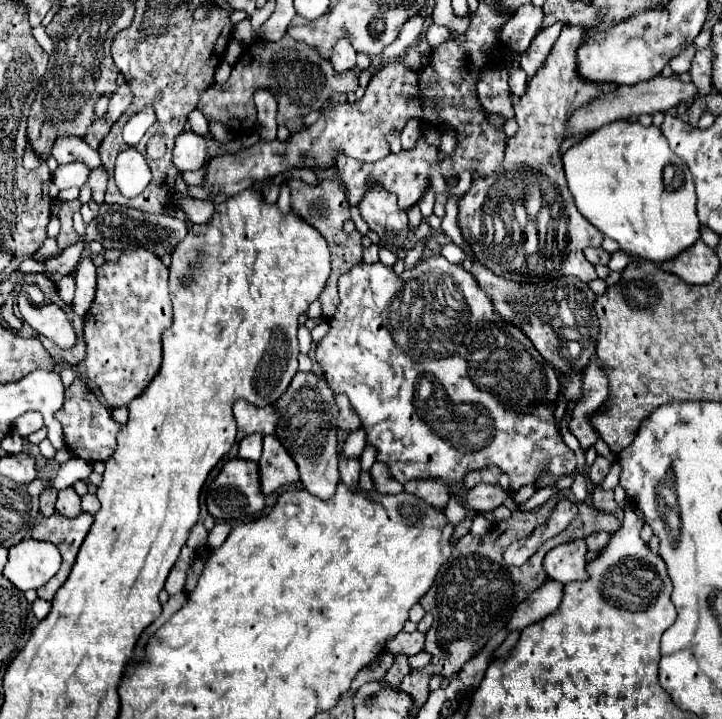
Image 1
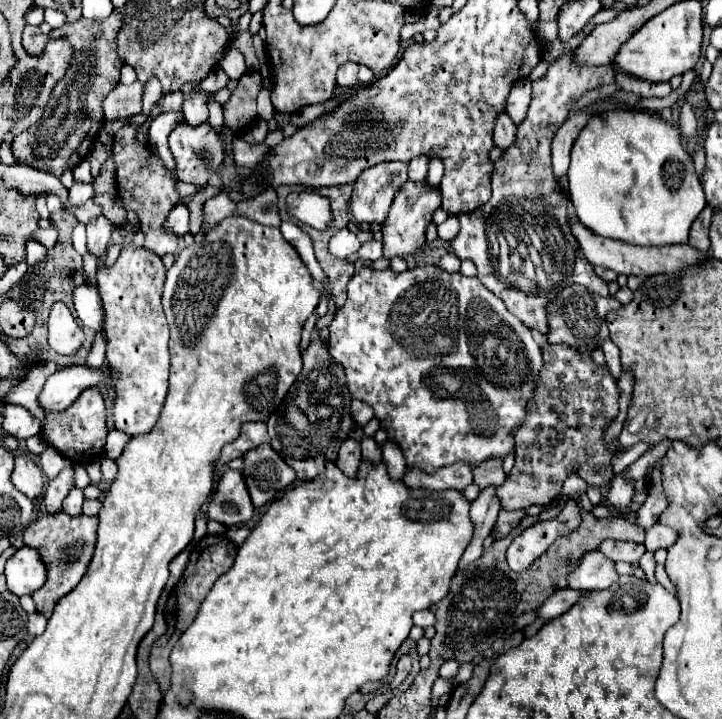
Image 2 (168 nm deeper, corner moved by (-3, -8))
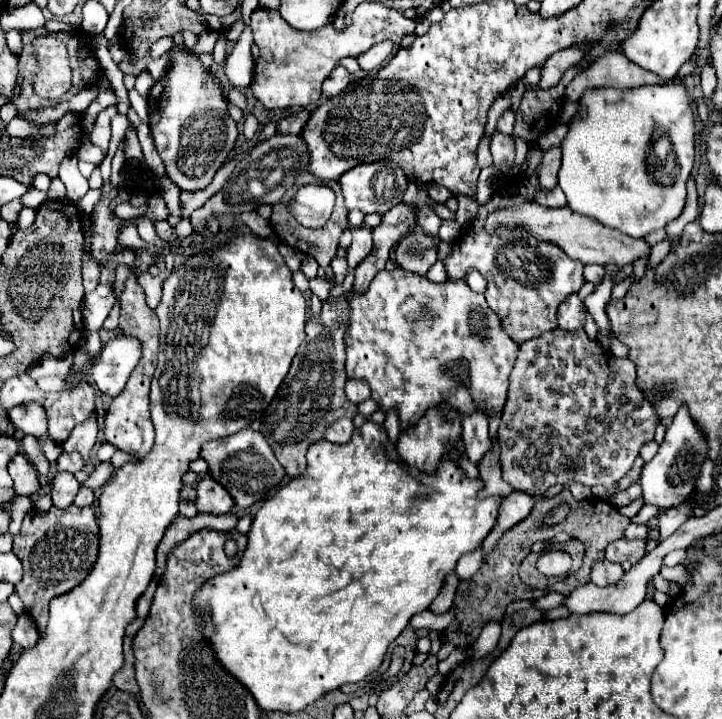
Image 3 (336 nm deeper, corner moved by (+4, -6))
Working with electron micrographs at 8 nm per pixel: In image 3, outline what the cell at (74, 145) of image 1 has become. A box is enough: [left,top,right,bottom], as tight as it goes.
[47,177,66,200]

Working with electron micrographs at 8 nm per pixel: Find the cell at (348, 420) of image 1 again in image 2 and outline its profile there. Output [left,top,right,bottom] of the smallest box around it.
[352,401,374,429]

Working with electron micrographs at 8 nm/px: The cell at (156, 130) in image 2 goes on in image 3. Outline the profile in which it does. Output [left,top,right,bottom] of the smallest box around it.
[129,89,147,123]

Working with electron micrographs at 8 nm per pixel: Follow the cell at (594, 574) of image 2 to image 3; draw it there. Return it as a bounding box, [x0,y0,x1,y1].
[591,561,621,587]

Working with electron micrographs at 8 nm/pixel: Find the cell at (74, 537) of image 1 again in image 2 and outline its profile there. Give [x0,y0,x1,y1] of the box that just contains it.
[24,511,98,617]

